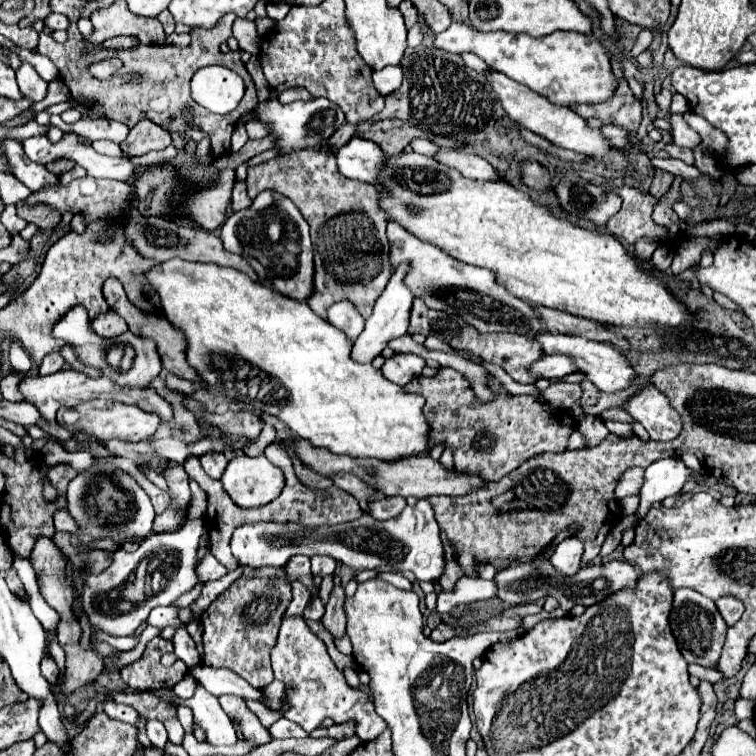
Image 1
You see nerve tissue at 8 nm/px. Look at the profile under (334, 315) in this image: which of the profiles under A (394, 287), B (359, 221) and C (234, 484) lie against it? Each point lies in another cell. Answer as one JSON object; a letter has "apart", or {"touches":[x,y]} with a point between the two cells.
{"A":{"touches":[361,331]},"B":{"touches":[351,302]},"C":"apart"}

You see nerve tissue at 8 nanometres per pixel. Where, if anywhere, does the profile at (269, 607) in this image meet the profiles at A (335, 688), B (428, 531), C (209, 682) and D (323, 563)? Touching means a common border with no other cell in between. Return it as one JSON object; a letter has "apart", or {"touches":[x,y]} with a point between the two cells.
{"A":{"touches":[272,648]},"B":{"touches":[296,555]},"C":{"touches":[234,671]},"D":{"touches":[310,566]}}

